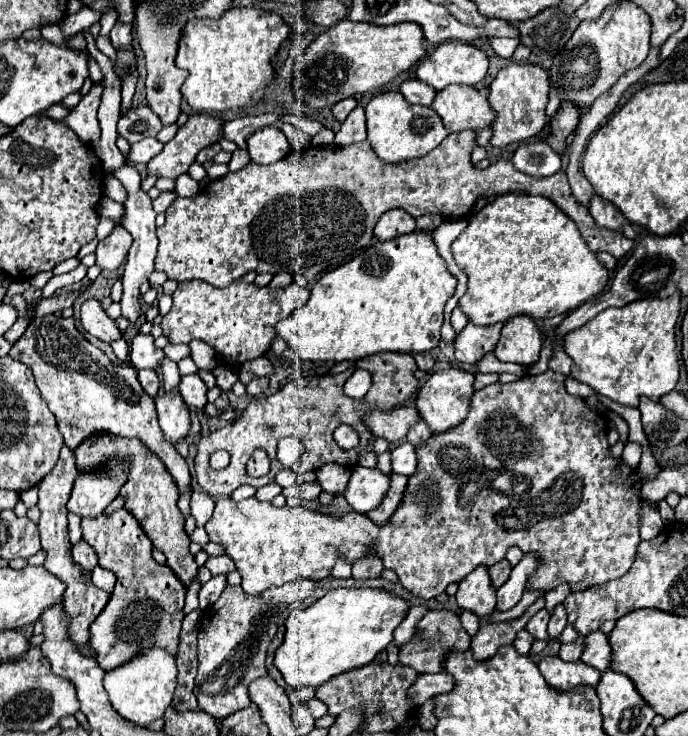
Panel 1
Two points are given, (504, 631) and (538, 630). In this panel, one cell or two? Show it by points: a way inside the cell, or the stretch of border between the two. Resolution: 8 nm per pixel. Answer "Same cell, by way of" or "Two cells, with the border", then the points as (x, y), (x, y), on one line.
Two cells, with the border (525, 629), (530, 618), (545, 607)

